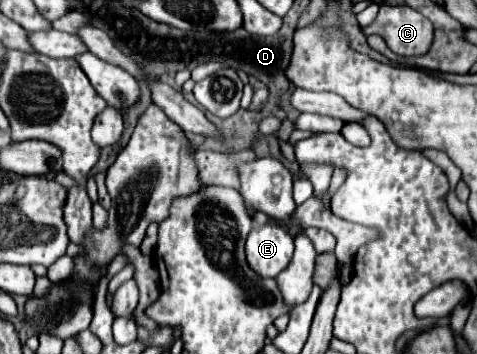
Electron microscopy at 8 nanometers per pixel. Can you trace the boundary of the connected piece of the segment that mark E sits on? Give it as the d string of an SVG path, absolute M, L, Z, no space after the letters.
M277 224L255 226L247 236L245 256L249 268L261 278L277 278L293 256L293 236Z

